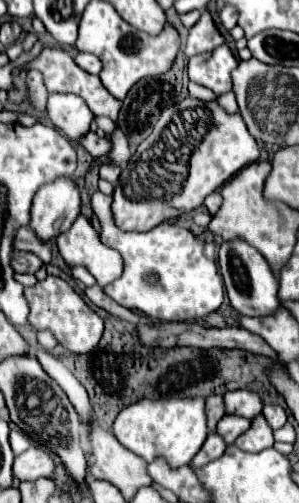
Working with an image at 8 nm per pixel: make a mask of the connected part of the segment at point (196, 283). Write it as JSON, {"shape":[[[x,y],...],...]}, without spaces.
{"shape":[[[94,192],[92,212],[100,220],[100,240],[122,254],[122,276],[104,288],[104,292],[124,308],[138,310],[156,322],[182,322],[202,318],[220,308],[224,282],[216,262],[204,256],[204,242],[190,230],[162,222],[150,232],[124,232],[114,224],[111,204],[113,197]]]}

